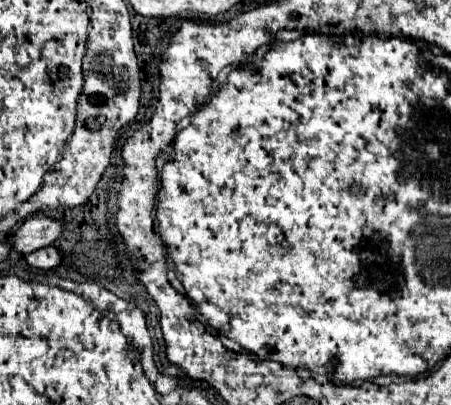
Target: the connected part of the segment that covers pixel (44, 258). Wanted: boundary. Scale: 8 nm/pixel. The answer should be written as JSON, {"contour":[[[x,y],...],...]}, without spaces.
{"contour":[[[45,246],[45,248],[39,248],[37,252],[25,254],[25,260],[35,268],[51,270],[61,264],[61,252],[55,246]]]}

